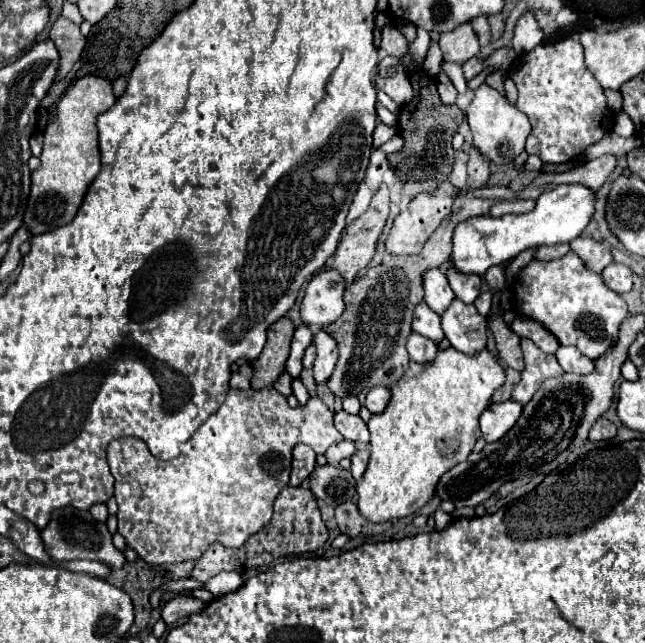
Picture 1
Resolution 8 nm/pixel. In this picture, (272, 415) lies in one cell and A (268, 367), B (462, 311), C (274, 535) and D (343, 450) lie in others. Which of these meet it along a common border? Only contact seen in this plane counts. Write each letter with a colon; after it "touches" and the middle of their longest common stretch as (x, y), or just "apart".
A: touches (261, 388)
B: apart
C: touches (251, 535)
D: touches (333, 444)

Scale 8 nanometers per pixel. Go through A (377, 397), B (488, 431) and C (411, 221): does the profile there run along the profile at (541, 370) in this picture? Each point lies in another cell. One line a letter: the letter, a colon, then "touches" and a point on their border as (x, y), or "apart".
A: apart
B: touches (517, 401)
C: apart

